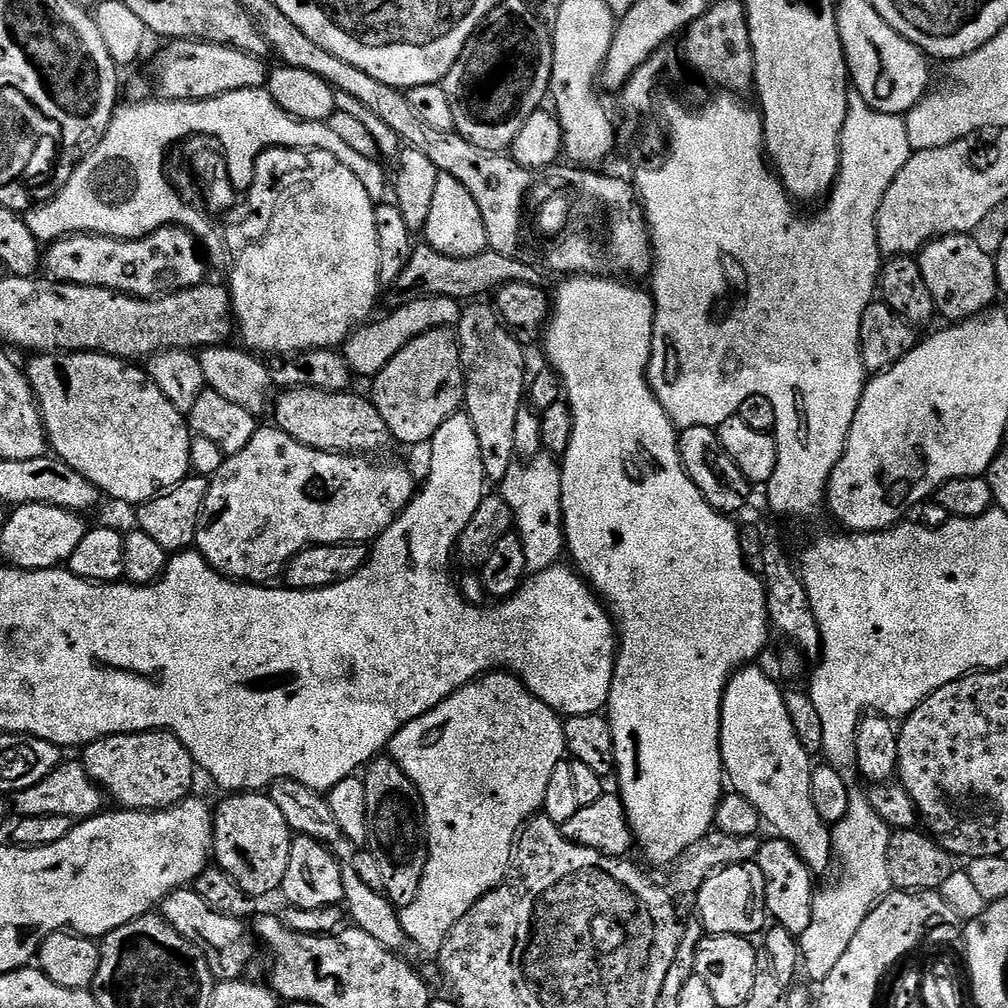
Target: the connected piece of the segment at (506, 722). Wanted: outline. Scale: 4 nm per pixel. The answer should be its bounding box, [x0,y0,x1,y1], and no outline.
[390,670,566,954]

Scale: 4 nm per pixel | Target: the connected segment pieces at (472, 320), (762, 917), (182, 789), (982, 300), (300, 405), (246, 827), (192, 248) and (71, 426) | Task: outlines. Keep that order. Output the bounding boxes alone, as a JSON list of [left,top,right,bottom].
[[458,302,526,486],[694,863,770,938],[82,732,198,812],[918,234,998,322],[275,388,393,454],[212,790,294,898],[46,226,205,300],[26,352,194,506]]

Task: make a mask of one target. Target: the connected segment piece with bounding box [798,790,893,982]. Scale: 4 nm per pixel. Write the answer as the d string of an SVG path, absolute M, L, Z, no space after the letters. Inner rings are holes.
M849 791L848 808L844 817L831 829L832 851L838 861L838 868L844 871L844 880L833 888L819 889L814 898L814 918L810 918L810 927L800 937L800 955L802 968L815 982L823 982L834 970L834 965L846 954L846 946L854 942L858 926L893 891L890 882L890 870L886 866L886 850L890 846L893 829L875 812L867 795L862 791Z

